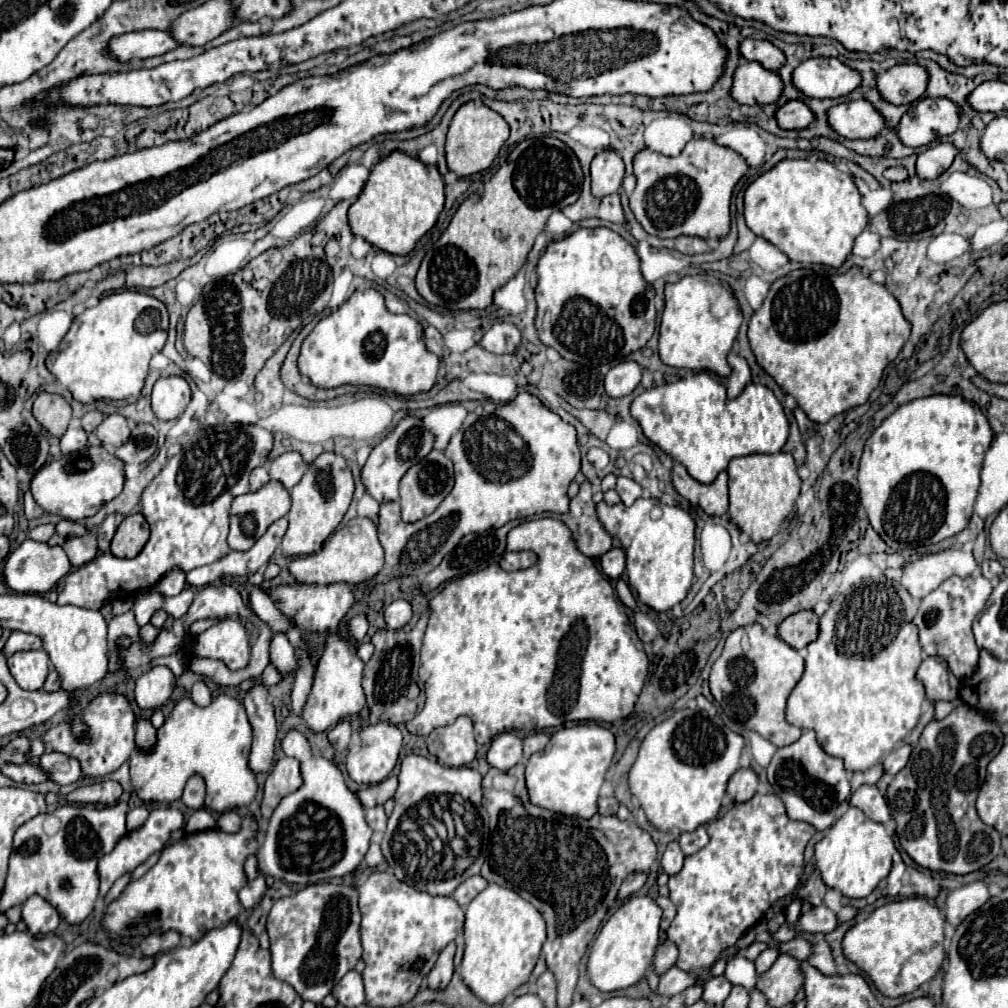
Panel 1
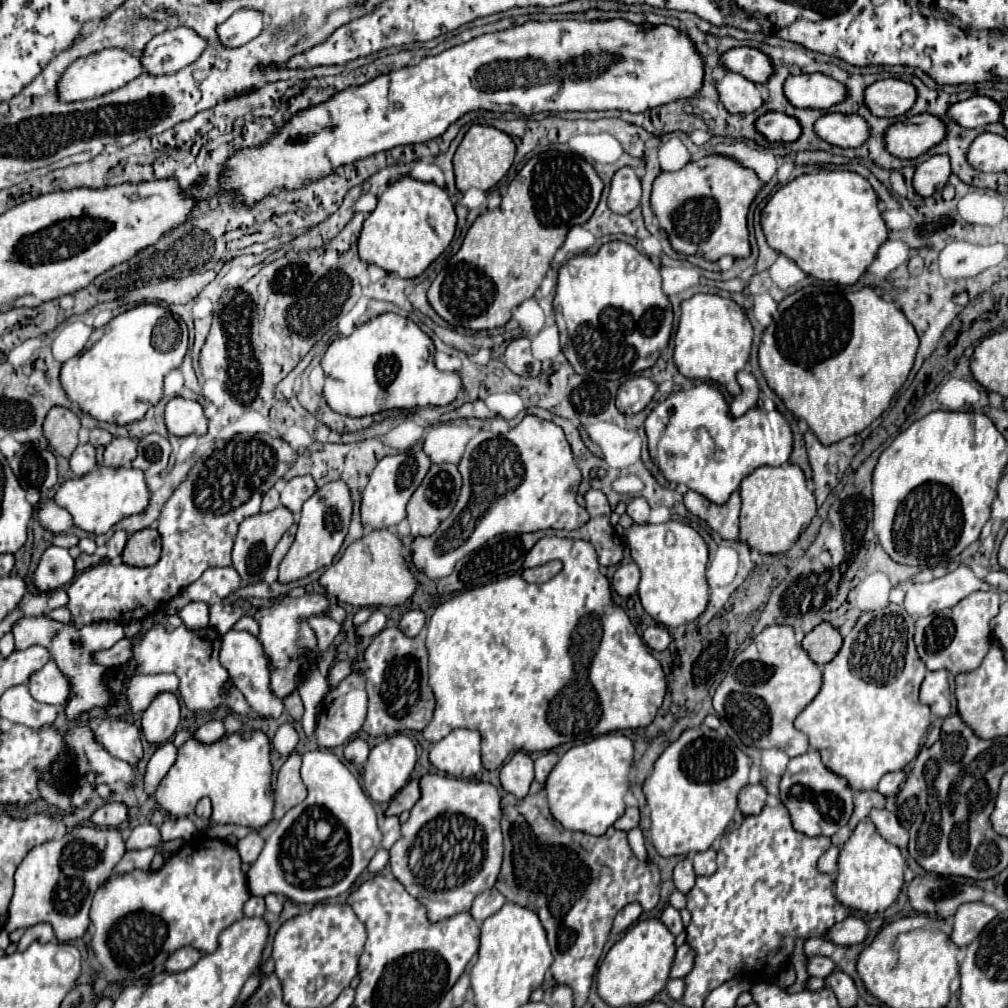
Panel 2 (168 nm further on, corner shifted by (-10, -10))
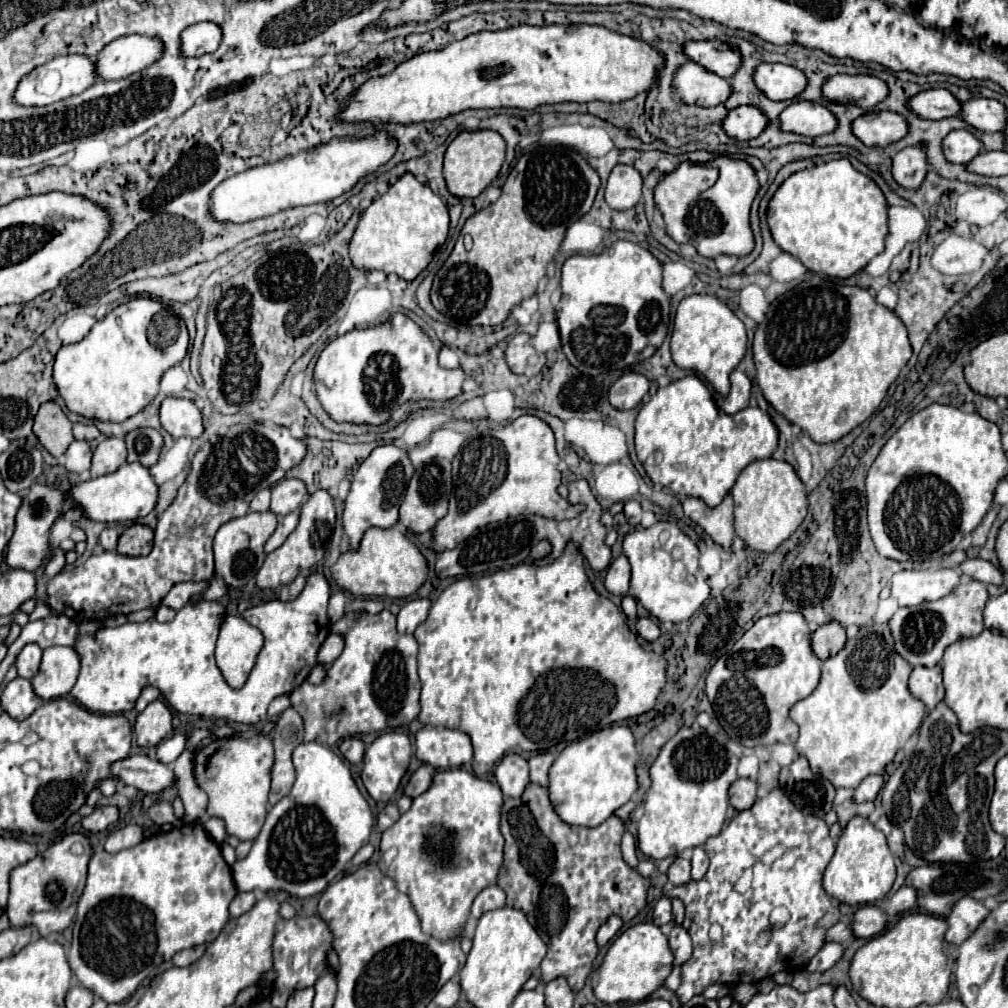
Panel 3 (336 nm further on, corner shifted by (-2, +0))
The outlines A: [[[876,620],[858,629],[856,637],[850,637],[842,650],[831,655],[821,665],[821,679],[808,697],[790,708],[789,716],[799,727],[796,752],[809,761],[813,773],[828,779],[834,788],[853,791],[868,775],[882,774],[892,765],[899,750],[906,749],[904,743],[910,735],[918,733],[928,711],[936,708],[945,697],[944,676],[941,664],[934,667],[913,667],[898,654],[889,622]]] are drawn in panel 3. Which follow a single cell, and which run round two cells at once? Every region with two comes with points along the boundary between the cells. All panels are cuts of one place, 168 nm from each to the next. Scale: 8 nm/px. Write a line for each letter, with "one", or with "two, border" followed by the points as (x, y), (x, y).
A: two, border (913, 667), (908, 677), (907, 688), (928, 710)

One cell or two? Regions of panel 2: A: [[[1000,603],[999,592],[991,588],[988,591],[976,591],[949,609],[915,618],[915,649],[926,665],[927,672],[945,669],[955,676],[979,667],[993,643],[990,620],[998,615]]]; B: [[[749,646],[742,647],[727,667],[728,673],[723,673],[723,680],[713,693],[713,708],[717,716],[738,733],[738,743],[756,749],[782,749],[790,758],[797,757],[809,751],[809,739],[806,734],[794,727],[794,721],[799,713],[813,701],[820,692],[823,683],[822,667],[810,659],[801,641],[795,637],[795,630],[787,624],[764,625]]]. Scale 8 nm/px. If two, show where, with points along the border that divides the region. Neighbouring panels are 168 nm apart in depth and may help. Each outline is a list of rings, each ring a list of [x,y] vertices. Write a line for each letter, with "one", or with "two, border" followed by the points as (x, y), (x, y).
A: one
B: one

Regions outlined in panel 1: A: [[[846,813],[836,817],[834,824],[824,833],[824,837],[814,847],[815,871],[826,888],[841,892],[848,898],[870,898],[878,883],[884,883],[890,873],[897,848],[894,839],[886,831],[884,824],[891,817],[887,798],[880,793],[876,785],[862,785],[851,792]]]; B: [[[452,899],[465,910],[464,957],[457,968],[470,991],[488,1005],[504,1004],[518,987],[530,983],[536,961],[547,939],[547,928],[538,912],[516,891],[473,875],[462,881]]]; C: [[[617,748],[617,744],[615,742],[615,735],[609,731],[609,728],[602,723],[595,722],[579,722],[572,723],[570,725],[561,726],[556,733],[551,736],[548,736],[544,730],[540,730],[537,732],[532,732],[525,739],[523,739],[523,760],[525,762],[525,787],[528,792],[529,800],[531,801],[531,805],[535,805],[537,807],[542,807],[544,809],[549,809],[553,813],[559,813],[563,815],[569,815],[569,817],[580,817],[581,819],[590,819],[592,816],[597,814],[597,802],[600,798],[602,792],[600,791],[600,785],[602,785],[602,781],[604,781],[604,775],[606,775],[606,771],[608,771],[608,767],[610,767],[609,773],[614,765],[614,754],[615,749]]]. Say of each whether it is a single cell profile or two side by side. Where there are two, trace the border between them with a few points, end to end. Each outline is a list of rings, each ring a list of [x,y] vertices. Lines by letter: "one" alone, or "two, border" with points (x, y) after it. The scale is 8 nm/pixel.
A: two, border (848, 806), (857, 806), (869, 818), (883, 824)
B: two, border (489, 882), (476, 896), (465, 909)
C: two, border (550, 736), (543, 749), (534, 752), (524, 761)

